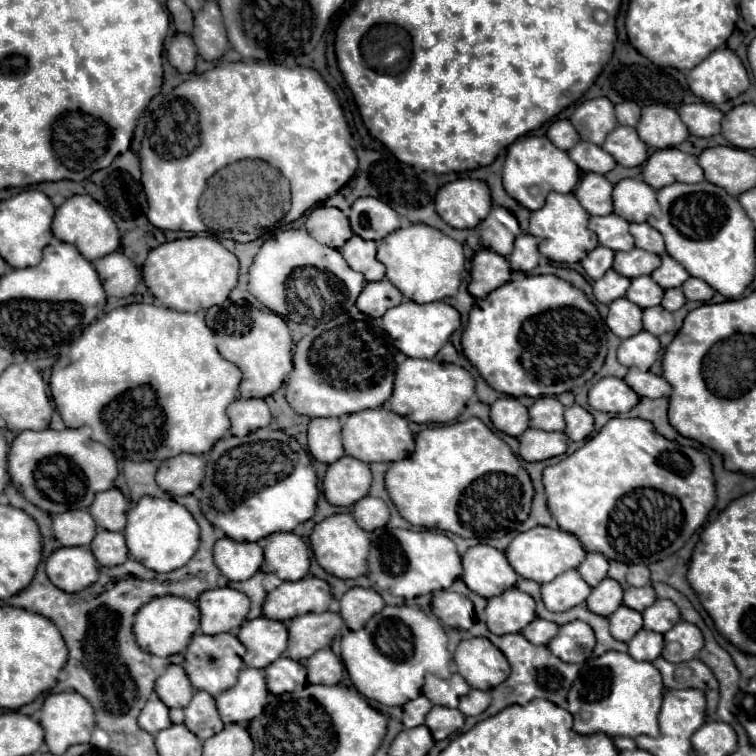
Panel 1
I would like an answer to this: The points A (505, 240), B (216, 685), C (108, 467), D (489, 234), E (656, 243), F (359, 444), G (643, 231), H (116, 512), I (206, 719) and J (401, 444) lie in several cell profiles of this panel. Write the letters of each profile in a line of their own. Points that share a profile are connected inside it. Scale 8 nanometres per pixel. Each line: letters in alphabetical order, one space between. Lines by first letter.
A D
B
C
E G
F J
H
I

